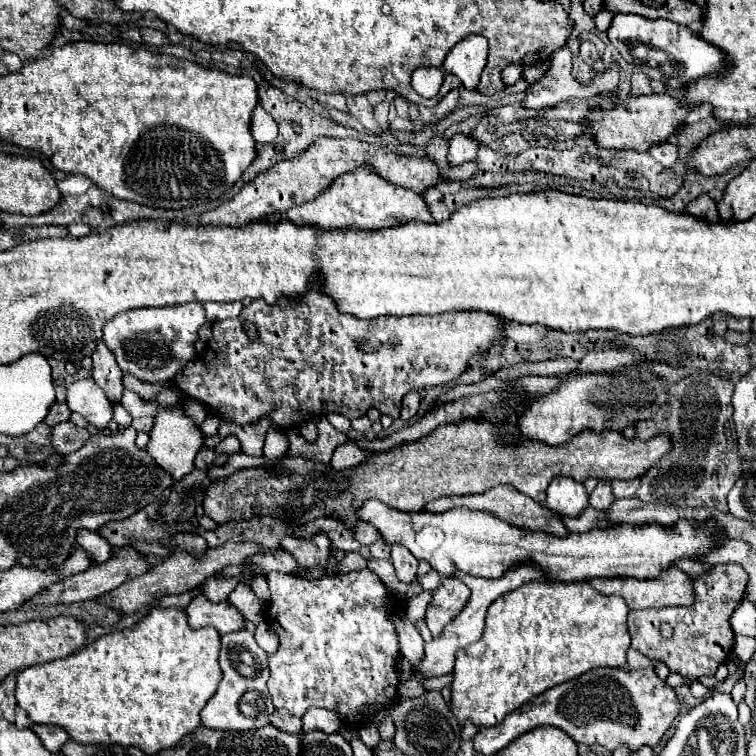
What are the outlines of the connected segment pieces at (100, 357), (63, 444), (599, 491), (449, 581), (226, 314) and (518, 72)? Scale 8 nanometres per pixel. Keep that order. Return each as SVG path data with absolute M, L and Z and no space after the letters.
M99 342L95 352L91 354L91 360L93 360L93 374L91 374L93 380L107 394L109 402L117 406L125 392L125 386L123 386L123 372L115 356L111 356L111 350L103 342Z
M59 422L53 426L51 432L51 446L57 454L67 456L75 450L79 450L89 438L89 432L85 428L77 428L73 422Z
M599 482L595 486L595 490L589 494L589 504L597 510L605 510L609 508L609 504L615 500L613 492L611 492L611 484L609 482Z
M443 578L441 584L433 590L433 600L427 606L427 626L433 636L443 632L447 626L467 604L469 588L459 578Z
M205 302L209 322L219 322L225 318L237 318L241 314L241 302Z
M511 64L511 66L507 66L505 70L503 70L503 80L507 82L507 84L515 84L517 80L521 80L523 78L523 66L521 64Z

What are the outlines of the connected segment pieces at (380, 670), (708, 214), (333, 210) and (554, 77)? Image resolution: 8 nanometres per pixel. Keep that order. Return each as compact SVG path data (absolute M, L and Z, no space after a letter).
M369 568L365 570L357 570L357 572L347 572L347 574L333 574L333 576L321 576L317 580L305 580L301 576L295 576L295 574L283 574L283 572L269 572L267 574L267 582L269 582L269 588L271 588L271 602L267 606L267 622L269 626L275 630L275 634L279 636L279 650L269 656L269 670L271 670L271 678L267 682L267 688L269 688L269 694L273 698L273 706L275 708L285 708L289 710L293 716L303 716L307 712L307 708L315 706L315 708L327 708L327 710L333 710L341 720L343 724L347 726L357 726L361 724L361 720L365 718L365 714L361 714L361 710L369 710L373 708L375 704L381 704L381 706L389 706L391 702L395 702L395 696L397 696L397 684L399 684L399 676L397 676L397 670L395 670L395 664L397 664L397 656L399 656L399 640L397 640L397 632L393 628L393 622L391 622L391 614L399 610L399 602L391 600L389 594L387 594L387 588L385 584L381 582L381 578L377 574L373 574Z
M701 194L699 198L695 198L693 202L689 202L685 206L685 212L707 222L707 224L717 224L719 222L719 216L717 216L717 204L707 196L707 194Z
M359 168L359 172L343 176L343 180L339 180L339 184L331 188L331 192L323 192L319 200L295 206L281 216L269 216L265 220L277 218L295 220L295 224L307 224L307 220L315 220L315 224L323 224L323 228L361 228L361 230L385 228L391 224L405 224L411 220L433 222L433 216L427 210L427 204L423 202L421 194L411 192L407 188L395 188L387 184L387 180L379 180L375 172L367 172L367 168Z
M561 48L557 56L551 58L549 70L537 82L533 82L525 91L523 103L527 108L545 108L557 106L569 98L591 98L607 90L615 90L619 84L619 74L607 68L599 78L589 84L579 84L571 74L571 52L569 48Z

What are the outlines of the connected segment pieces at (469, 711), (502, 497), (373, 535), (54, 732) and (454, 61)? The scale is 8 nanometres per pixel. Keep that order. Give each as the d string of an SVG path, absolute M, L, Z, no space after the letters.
M527 582L523 586L519 586L517 590L511 590L503 596L499 596L487 610L485 616L485 630L483 636L475 642L469 644L467 648L457 652L457 662L455 662L455 670L453 670L453 684L451 684L451 710L455 712L457 720L463 724L465 720L473 720L475 726L491 726L491 724L499 724L499 720L503 720L509 712L521 708L527 700L531 700L533 696L549 690L551 686L557 686L565 680L573 680L577 676L581 676L583 672L589 672L591 668L599 668L599 666L625 666L625 656L627 656L627 648L631 646L631 636L629 636L629 628L627 628L627 614L629 614L629 606L621 596L605 596L601 592L597 592L595 588L591 588L591 584L587 582Z
M511 486L491 488L483 494L473 494L473 496L451 496L451 498L443 498L443 500L433 500L431 504L427 504L425 510L427 512L445 512L445 510L451 510L451 508L457 508L457 506L487 510L487 512L493 512L495 516L499 516L501 520L507 520L507 524L519 524L521 528L539 528L541 532L551 532L555 536L565 536L565 524L563 524L559 514L555 514L549 508L537 504L529 496L523 496L519 490L515 490Z
M359 522L359 524L357 524L357 528L355 528L355 538L357 538L361 544L365 544L365 546L371 546L373 542L383 540L383 536L379 534L379 530L377 530L375 526L367 524L367 522Z
M31 724L29 726L43 742L43 746L51 752L59 752L61 746L67 742L67 732L63 732L63 728L59 726L49 726L49 724Z
M467 36L447 54L443 70L455 74L465 88L473 90L487 64L487 40L483 36Z

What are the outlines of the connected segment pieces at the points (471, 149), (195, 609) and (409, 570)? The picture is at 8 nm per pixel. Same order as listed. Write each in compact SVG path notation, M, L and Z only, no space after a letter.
M455 134L449 140L449 154L447 154L449 166L459 166L459 164L475 160L475 158L477 158L477 140L475 138Z
M195 596L185 610L187 610L187 618L195 630L213 626L221 634L231 634L231 632L239 632L245 628L243 614L227 600L215 604L205 596Z
M393 544L391 562L393 562L395 574L397 574L397 578L401 582L409 584L409 582L415 580L415 574L417 574L417 558L403 544Z

